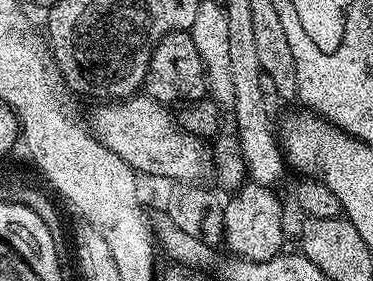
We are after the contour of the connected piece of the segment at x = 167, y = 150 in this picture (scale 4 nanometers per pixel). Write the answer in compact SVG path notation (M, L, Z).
M134 95L116 103L101 103L87 120L87 128L105 147L115 151L138 174L146 173L149 177L166 177L169 183L204 182L205 165L207 169L207 145L204 140L191 135L177 123L176 116L160 101L144 95Z

